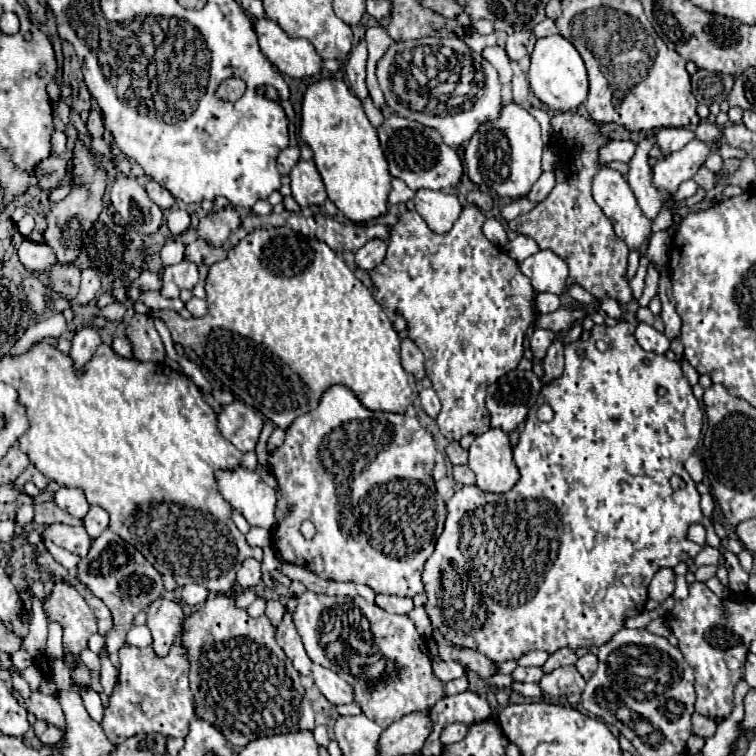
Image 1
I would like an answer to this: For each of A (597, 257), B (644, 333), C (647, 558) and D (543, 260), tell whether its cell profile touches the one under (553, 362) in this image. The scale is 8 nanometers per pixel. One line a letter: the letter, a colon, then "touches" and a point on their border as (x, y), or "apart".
A: apart
B: apart
C: touches (563, 368)
D: apart

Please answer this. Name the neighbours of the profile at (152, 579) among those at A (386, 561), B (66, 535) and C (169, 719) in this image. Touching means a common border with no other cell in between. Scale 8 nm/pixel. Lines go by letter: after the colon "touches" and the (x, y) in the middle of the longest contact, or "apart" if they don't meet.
A: apart
B: touches (89, 549)
C: touches (118, 657)

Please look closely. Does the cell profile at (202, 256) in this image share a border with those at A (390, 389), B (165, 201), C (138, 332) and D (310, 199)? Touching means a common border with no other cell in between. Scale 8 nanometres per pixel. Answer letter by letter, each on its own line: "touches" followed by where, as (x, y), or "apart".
A: touches (220, 259)
B: apart
C: apart
D: apart

